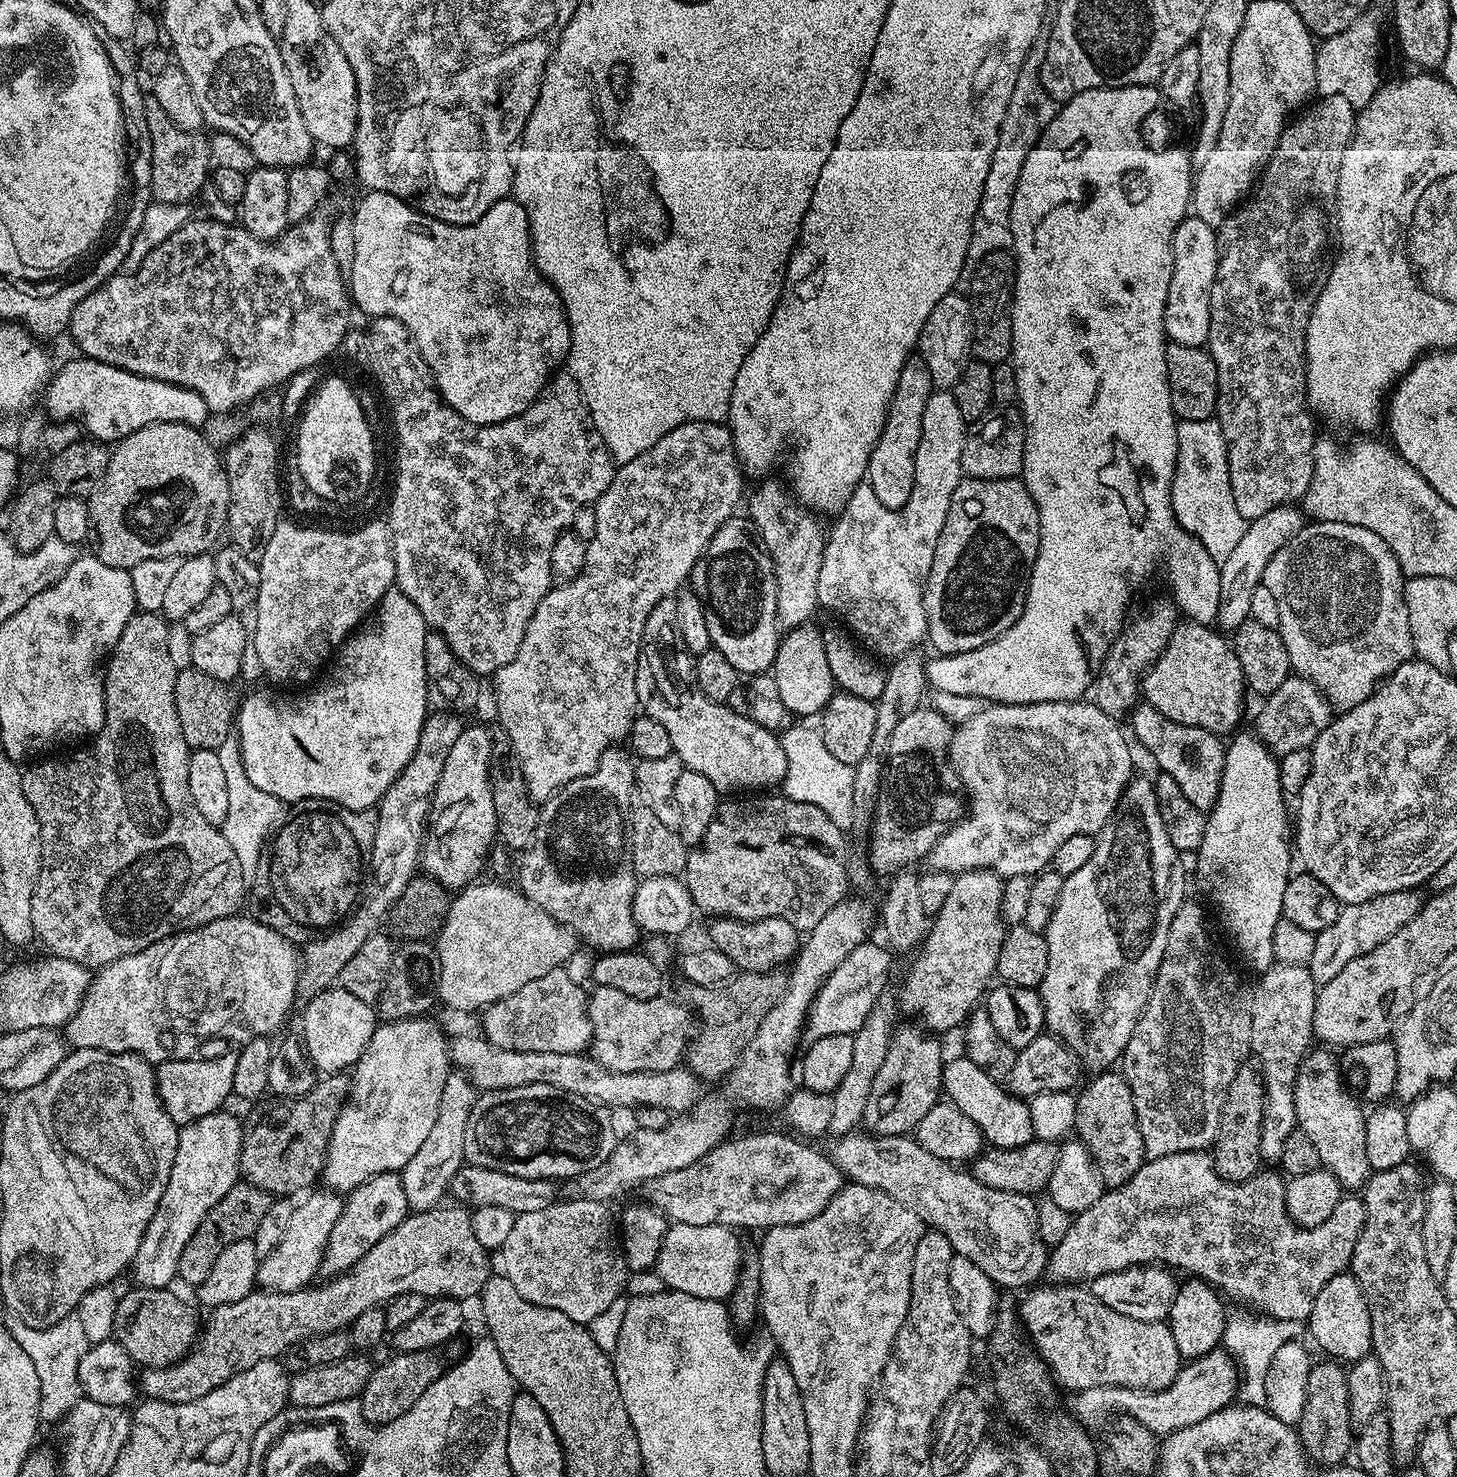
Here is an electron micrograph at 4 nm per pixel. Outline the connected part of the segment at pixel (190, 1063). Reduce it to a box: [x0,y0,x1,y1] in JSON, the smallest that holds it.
[156,1050,236,1126]

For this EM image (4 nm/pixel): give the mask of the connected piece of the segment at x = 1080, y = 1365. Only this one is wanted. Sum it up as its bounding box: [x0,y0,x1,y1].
[1019,1286,1182,1390]

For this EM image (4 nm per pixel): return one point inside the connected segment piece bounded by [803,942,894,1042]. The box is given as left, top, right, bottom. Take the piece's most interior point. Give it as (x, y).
(841, 1005)

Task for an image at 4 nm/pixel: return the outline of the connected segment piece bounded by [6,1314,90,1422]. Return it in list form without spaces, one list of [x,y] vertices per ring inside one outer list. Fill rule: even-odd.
[[[73,1314],[62,1318],[49,1328],[31,1328],[26,1322],[15,1318],[9,1319],[6,1327],[8,1333],[26,1350],[30,1362],[34,1362],[34,1371],[38,1374],[40,1383],[40,1419],[41,1421],[58,1422],[82,1398],[80,1379],[78,1378],[78,1362],[82,1362],[82,1354],[90,1346],[82,1322]]]

